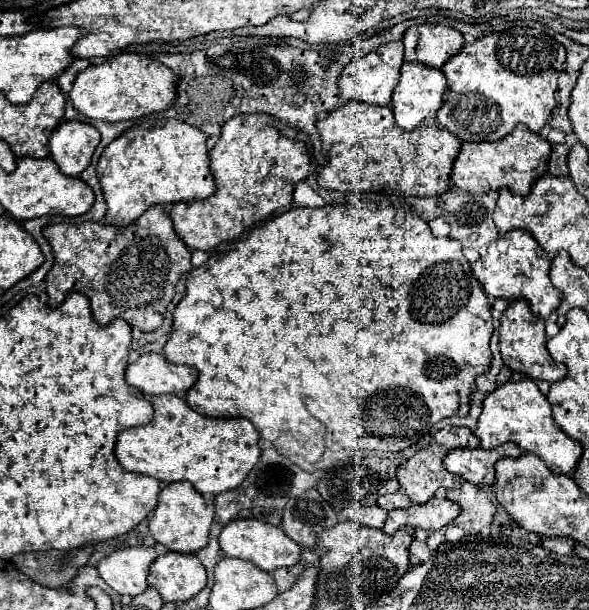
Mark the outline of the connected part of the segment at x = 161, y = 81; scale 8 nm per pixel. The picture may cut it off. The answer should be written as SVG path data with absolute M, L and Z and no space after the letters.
M122 52L104 64L90 64L86 70L82 70L74 80L70 98L74 108L88 118L122 122L170 108L176 98L174 82L178 82L178 76L162 62L140 54Z

